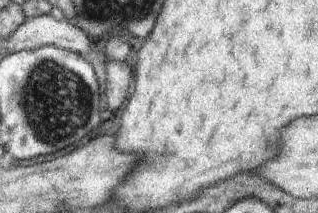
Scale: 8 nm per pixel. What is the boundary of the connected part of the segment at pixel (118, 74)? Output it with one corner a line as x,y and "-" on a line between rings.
107,59
105,62
107,111
108,113
116,110
121,112
121,108
125,108
125,98
127,98
127,90
131,86
131,72
133,72
133,68
131,68
129,61
115,62
115,60

